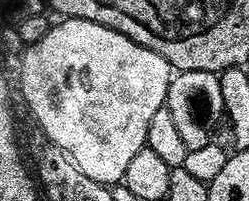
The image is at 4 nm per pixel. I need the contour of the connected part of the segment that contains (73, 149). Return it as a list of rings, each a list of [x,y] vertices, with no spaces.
[[[70,19],[54,22],[39,41],[28,44],[19,59],[21,64],[21,95],[38,123],[40,134],[59,145],[91,181],[117,185],[127,173],[127,164],[145,146],[147,125],[151,117],[165,106],[169,81],[175,72],[167,60],[151,49],[131,41],[115,29],[107,29],[95,21]]]

